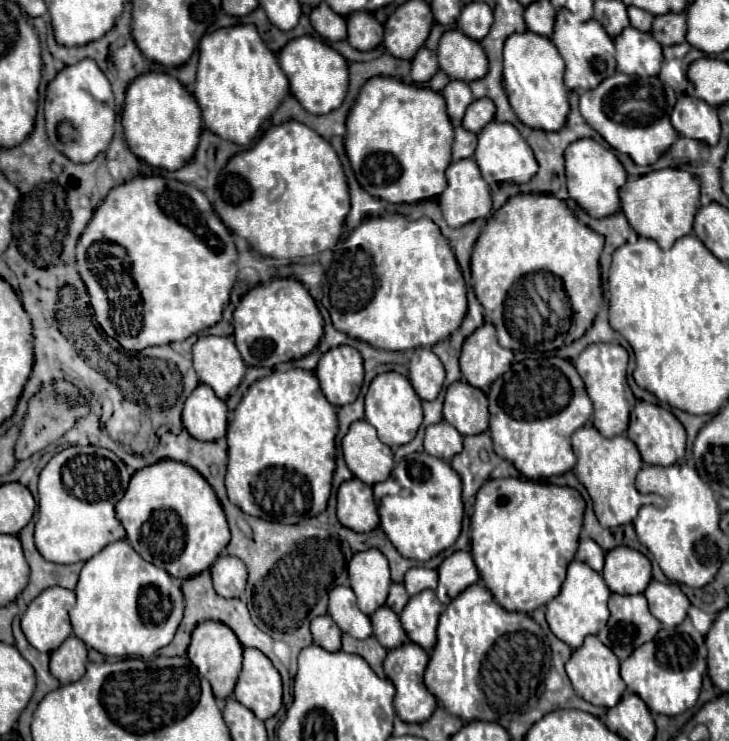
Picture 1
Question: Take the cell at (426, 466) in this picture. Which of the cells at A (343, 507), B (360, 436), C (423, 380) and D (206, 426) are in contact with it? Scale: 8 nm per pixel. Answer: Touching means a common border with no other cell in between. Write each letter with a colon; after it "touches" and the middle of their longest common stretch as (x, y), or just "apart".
A: touches (376, 505)
B: touches (385, 478)
C: apart
D: apart

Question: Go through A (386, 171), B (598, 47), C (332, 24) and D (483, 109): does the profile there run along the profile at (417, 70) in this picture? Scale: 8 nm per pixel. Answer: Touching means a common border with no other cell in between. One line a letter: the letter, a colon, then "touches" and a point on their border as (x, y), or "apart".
A: touches (417, 83)
B: apart
C: apart
D: apart

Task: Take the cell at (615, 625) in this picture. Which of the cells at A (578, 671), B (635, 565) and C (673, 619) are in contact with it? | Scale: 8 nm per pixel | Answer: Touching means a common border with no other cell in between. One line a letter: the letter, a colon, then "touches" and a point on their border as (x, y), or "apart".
A: touches (607, 646)
B: touches (627, 594)
C: touches (651, 612)

